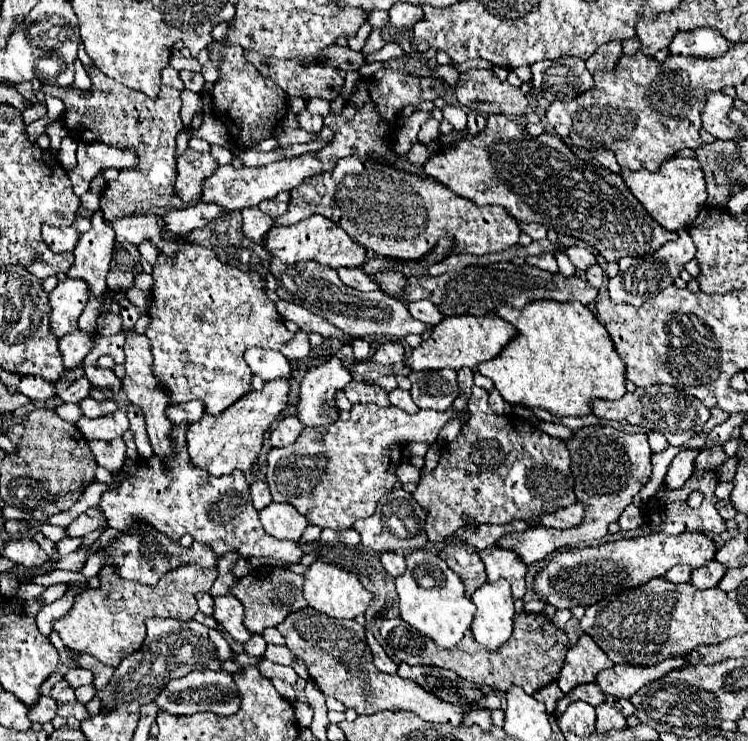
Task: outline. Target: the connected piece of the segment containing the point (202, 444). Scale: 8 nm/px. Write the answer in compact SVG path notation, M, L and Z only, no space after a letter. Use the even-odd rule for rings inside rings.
M286 379L268 381L264 383L262 391L254 391L244 395L240 401L230 405L218 417L204 415L200 421L192 423L186 431L186 443L190 453L190 465L200 467L214 477L230 475L232 471L240 469L242 473L250 471L260 457L264 433L270 425L280 417L282 409L286 407L286 395L290 391L290 383Z

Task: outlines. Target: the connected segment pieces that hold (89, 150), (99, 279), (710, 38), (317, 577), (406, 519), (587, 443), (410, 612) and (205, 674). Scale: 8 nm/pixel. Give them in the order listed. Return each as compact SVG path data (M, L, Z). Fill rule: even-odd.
M80 143L78 145L78 165L68 171L74 193L84 195L88 191L90 179L100 173L100 169L132 169L138 165L136 149L120 149L106 143Z
M100 209L92 217L92 229L80 233L74 247L74 265L68 269L68 277L84 279L90 287L90 297L102 295L106 291L106 275L110 269L112 249L116 243L116 233L110 223L104 221Z
M700 27L688 33L678 33L668 49L674 55L692 55L692 57L712 59L712 57L722 57L730 49L730 45L732 43L726 41L722 33L718 33L716 29Z
M314 561L304 575L304 599L320 613L326 613L336 619L354 619L356 615L366 613L368 605L372 603L372 593L358 581L354 573L348 573L328 563Z
M394 489L378 501L376 513L372 517L356 521L356 525L352 527L360 533L364 547L378 553L388 553L388 551L402 553L402 551L414 551L426 547L428 537L426 537L424 521L426 521L426 511L416 503L416 499L404 489Z
M598 425L598 427L584 427L574 433L574 439L568 441L568 449L572 455L572 475L574 475L574 493L578 501L586 505L586 515L582 525L574 529L548 529L548 527L534 527L526 529L522 533L508 533L502 535L496 543L496 547L510 549L518 553L518 557L532 565L544 557L548 557L552 551L562 547L576 547L582 543L590 543L596 539L602 539L608 533L608 525L612 521L618 521L624 507L632 503L632 499L640 493L640 489L648 483L652 475L652 463L650 463L650 447L646 435L626 435L614 425Z
M414 551L406 557L406 561L406 573L396 577L396 591L400 595L400 617L418 633L430 637L430 641L434 641L438 647L452 649L470 629L476 615L476 605L464 597L464 585L460 577L438 555L430 551ZM412 575L430 575L436 581L432 587L428 587L420 585L418 579L414 579Z
M202 669L202 671L192 671L180 679L168 681L164 693L160 693L154 703L158 705L160 711L168 711L172 715L190 715L200 711L212 711L216 715L232 715L240 707L240 695L230 673Z

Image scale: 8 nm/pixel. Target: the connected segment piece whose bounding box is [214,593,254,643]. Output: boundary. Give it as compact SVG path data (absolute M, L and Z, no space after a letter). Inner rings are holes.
M230 593L228 595L222 595L222 597L216 597L214 599L214 619L218 621L218 625L236 641L240 643L246 643L248 639L254 637L254 633L250 633L244 625L244 615L240 611L242 605L236 597L232 597Z

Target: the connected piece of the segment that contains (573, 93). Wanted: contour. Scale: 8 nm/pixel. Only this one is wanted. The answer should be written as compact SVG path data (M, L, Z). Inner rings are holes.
M558 57L534 63L532 83L548 101L570 101L594 87L594 79L584 61L576 57Z

